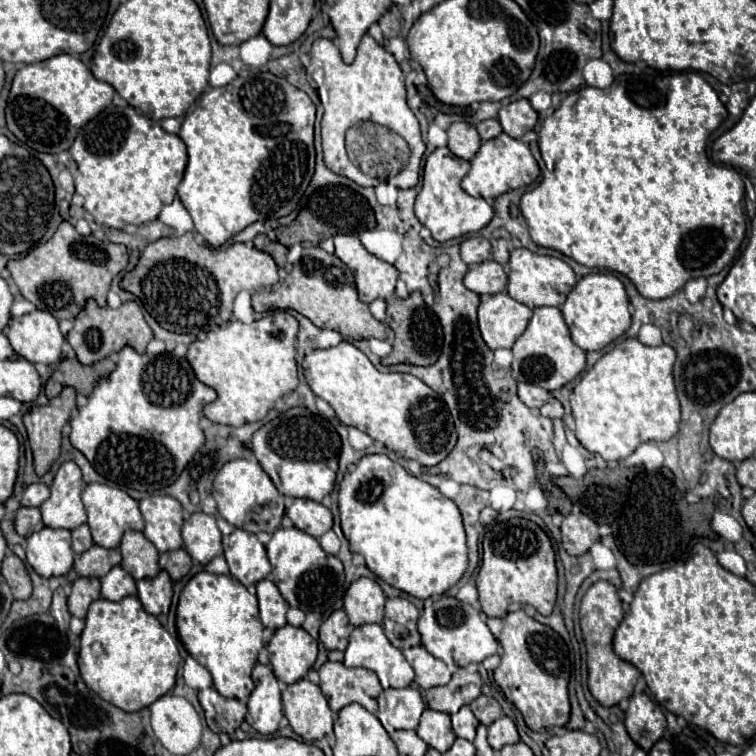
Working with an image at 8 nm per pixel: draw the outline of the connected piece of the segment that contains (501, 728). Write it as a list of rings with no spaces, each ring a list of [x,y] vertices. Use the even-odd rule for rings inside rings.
[[[502,716],[494,724],[490,724],[488,726],[488,742],[490,742],[490,746],[494,750],[500,750],[506,744],[520,742],[520,736],[518,736],[514,720],[508,718],[508,716]]]

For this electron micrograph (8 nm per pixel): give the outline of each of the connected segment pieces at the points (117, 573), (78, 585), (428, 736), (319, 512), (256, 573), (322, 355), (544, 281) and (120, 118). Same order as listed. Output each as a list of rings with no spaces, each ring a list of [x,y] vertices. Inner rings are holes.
[[[114,566],[102,578],[102,596],[106,600],[122,600],[124,596],[136,596],[136,582],[124,568]]]
[[[78,578],[72,584],[72,592],[68,596],[68,610],[76,618],[84,618],[88,606],[100,598],[100,580],[98,578]]]
[[[426,708],[420,716],[420,724],[416,726],[416,734],[438,752],[446,752],[452,742],[456,740],[456,734],[450,726],[450,716],[446,712],[438,712],[432,708]]]
[[[294,500],[294,504],[288,508],[288,516],[296,528],[316,538],[332,528],[332,512],[314,500]]]
[[[236,528],[232,534],[223,538],[223,548],[230,574],[238,578],[244,586],[256,584],[270,574],[266,548],[256,538],[256,534]]]
[[[350,342],[306,354],[302,368],[312,392],[334,408],[342,424],[356,426],[386,448],[422,466],[436,466],[448,456],[446,444],[454,432],[454,422],[444,400],[416,376],[378,372],[366,354]]]
[[[516,248],[512,250],[512,270],[510,270],[510,280],[508,280],[508,294],[530,306],[562,306],[566,302],[568,292],[576,286],[576,274],[574,270],[560,258],[554,256],[544,256],[544,254],[534,254],[528,248]]]
[[[108,106],[78,132],[74,144],[70,146],[68,152],[72,154],[72,158],[78,166],[78,172],[82,176],[82,180],[76,180],[76,192],[80,196],[84,196],[84,208],[94,216],[96,224],[122,230],[128,224],[140,226],[144,222],[160,218],[166,226],[176,230],[176,236],[194,232],[194,224],[192,224],[188,210],[182,206],[180,198],[176,198],[176,188],[182,182],[184,168],[188,162],[186,146],[176,134],[164,132],[158,122],[152,124],[150,120],[140,116],[132,106],[126,106],[126,108]]]

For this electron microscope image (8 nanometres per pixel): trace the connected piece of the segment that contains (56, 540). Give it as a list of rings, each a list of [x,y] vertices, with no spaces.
[[[42,528],[28,536],[26,560],[44,578],[66,574],[74,562],[70,530]]]

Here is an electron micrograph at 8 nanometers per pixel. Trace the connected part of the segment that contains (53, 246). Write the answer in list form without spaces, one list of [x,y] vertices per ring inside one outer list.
[[[62,222],[46,244],[30,250],[22,258],[10,260],[8,270],[20,288],[20,294],[36,308],[50,312],[58,320],[74,320],[90,298],[94,298],[98,306],[106,306],[110,282],[126,268],[126,264],[128,250],[124,244],[112,244],[108,240],[98,240],[96,236],[80,236],[70,222]]]

